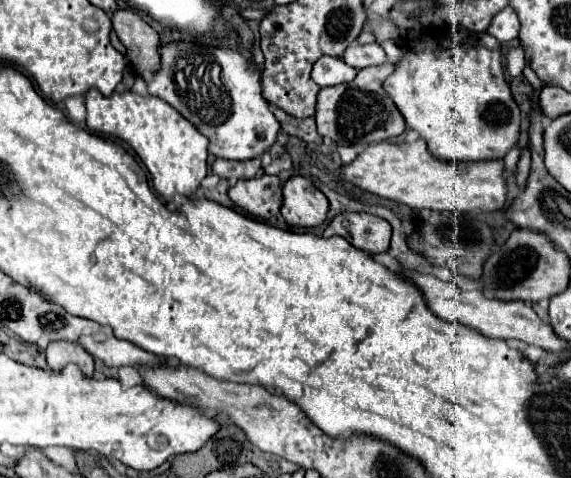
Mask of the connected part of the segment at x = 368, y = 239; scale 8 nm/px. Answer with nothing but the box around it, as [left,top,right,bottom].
[323,213,391,255]

